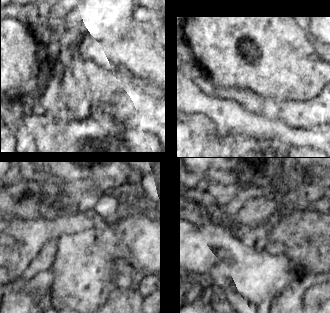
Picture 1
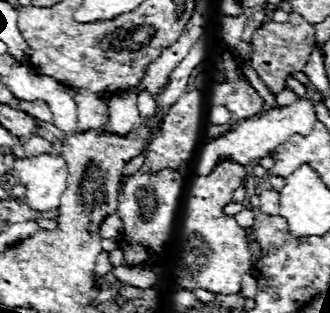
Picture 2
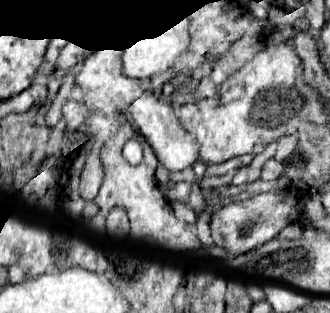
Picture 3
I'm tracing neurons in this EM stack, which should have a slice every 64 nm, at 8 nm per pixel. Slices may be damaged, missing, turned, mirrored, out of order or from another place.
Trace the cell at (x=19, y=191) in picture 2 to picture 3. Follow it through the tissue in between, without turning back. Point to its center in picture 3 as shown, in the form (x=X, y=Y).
(x=327, y=312)

